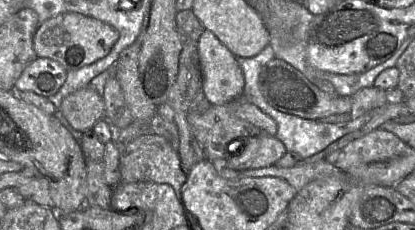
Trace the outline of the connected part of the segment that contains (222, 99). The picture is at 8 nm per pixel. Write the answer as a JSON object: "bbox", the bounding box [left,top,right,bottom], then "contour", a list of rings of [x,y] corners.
{"bbox":[198,30,245,105],"contour":[[[210,30],[202,33],[198,53],[203,90],[211,105],[222,105],[243,95],[245,80],[237,58]]]}

